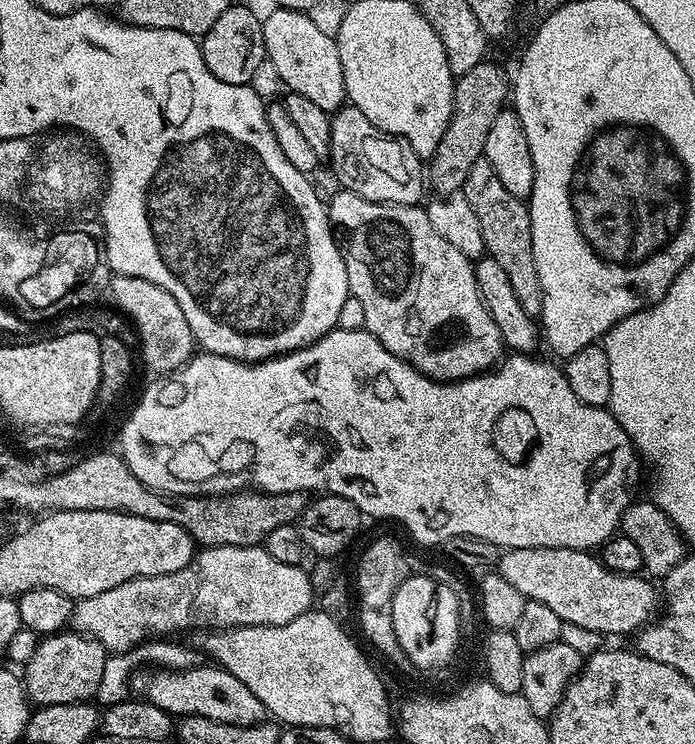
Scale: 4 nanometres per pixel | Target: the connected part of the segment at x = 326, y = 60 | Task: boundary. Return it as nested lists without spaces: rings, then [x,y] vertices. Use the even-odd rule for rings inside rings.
[[[273,7],[272,13],[263,17],[264,51],[274,62],[278,78],[282,78],[288,92],[303,94],[329,114],[345,107],[346,78],[342,78],[342,58],[338,58],[338,46],[331,31],[323,32],[306,12],[295,12]]]

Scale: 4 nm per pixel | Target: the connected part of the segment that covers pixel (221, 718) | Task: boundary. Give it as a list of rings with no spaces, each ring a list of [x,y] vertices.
[[[195,666],[184,671],[152,670],[154,672],[133,671],[130,677],[130,688],[137,697],[151,702],[162,710],[172,713],[173,717],[205,716],[218,722],[250,726],[259,724],[265,719],[266,713],[262,702],[254,698],[250,686],[246,686],[234,674],[219,666],[202,668]]]

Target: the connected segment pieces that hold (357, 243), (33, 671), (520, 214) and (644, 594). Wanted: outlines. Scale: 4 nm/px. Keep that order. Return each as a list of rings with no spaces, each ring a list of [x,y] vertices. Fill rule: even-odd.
[[[336,190],[326,207],[344,255],[351,299],[357,300],[364,311],[363,327],[378,338],[390,354],[414,365],[431,380],[445,382],[479,376],[496,367],[506,352],[504,339],[476,289],[473,261],[434,230],[423,207],[370,202],[347,190]]]
[[[65,630],[51,636],[45,636],[39,641],[34,650],[34,658],[30,658],[22,668],[24,688],[28,692],[28,699],[33,705],[46,704],[78,704],[88,702],[95,697],[102,679],[102,670],[105,669],[109,651],[103,648],[92,636],[83,636],[81,632]]]
[[[483,158],[470,166],[470,174],[466,174],[462,191],[478,216],[485,253],[492,256],[494,262],[499,262],[502,270],[506,270],[510,286],[514,286],[514,294],[518,294],[518,302],[522,302],[526,314],[539,317],[542,310],[542,282],[538,282],[538,266],[534,266],[527,203],[514,198],[514,194],[502,186],[494,166],[490,166],[490,162]]]
[[[510,548],[499,553],[498,571],[502,578],[506,578],[506,582],[510,582],[510,586],[516,587],[518,594],[522,594],[525,601],[542,602],[542,606],[550,606],[550,610],[554,610],[554,614],[558,614],[558,618],[562,618],[565,623],[574,623],[576,626],[582,626],[586,630],[599,632],[608,638],[609,636],[620,636],[623,632],[629,632],[629,634],[635,633],[637,630],[643,628],[645,624],[649,623],[662,608],[661,601],[658,599],[657,585],[655,588],[652,585],[655,583],[651,579],[645,578],[640,574],[627,576],[621,572],[610,570],[601,562],[599,555],[582,548]]]

